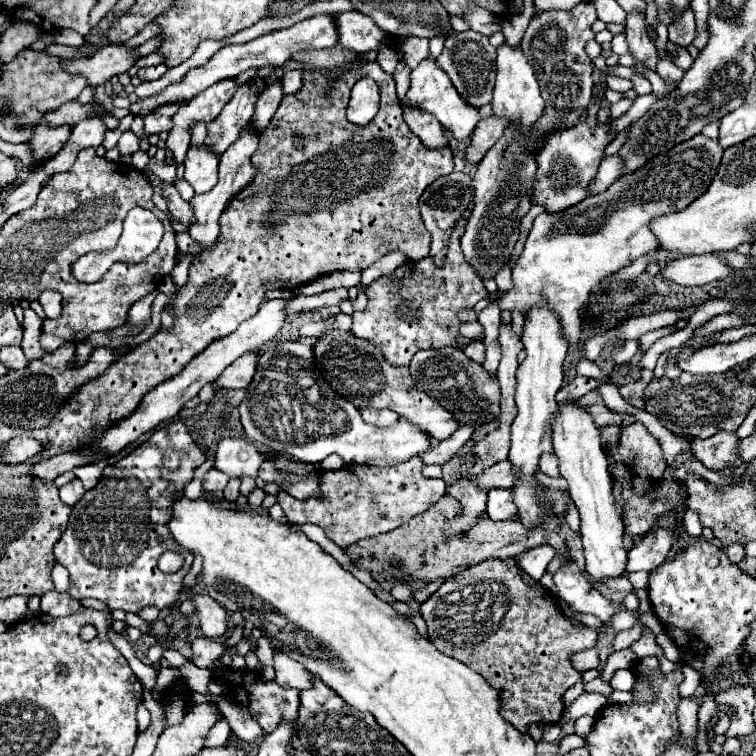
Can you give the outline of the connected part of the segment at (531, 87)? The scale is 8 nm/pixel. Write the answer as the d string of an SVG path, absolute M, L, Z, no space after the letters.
M508 43L496 49L496 87L492 97L492 111L498 117L508 117L510 121L520 121L524 125L524 133L530 131L534 121L544 111L544 101L540 97L540 85L536 81L534 69L530 67L526 55L520 47L512 47Z

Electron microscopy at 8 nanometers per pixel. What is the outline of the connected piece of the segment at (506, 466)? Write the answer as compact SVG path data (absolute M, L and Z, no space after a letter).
M500 461L480 473L474 481L480 489L492 489L492 487L512 487L516 471L510 467L510 461Z

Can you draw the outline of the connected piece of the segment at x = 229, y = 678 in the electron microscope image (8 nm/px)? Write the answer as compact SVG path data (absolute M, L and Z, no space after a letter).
M232 667L216 673L220 683L224 685L224 695L228 699L234 699L240 707L244 707L252 719L258 721L258 725L266 731L272 733L280 721L296 721L298 717L298 707L300 707L300 691L298 689L286 689L280 687L276 681L266 681L260 673L242 669L234 671Z

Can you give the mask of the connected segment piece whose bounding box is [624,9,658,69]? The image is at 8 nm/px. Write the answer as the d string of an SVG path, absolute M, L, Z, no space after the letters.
M636 9L630 11L626 17L626 39L630 45L630 51L636 59L640 59L648 69L656 69L656 47L650 43L648 33L646 33L646 21L644 21L644 11Z

